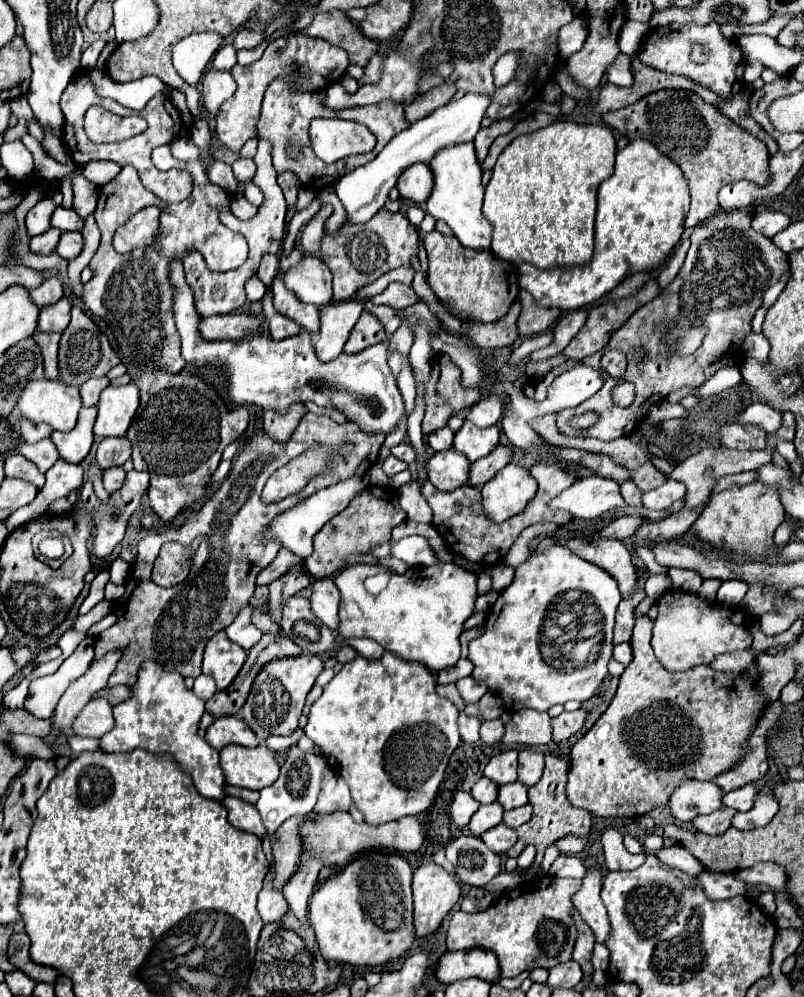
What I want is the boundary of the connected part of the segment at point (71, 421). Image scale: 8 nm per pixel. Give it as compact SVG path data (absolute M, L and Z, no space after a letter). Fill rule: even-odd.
M50 379L30 381L18 399L18 411L24 419L30 423L48 423L58 431L72 431L80 409L78 387Z

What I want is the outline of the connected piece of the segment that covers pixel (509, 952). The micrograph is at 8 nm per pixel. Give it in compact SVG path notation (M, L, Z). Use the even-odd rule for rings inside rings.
M546 875L536 879L530 889L520 887L504 893L486 911L456 911L450 919L446 945L450 951L480 947L496 953L502 977L516 977L522 971L536 967L550 969L556 963L566 963L570 961L578 937L576 923L572 919L572 895L580 889L580 883L582 879L560 879Z

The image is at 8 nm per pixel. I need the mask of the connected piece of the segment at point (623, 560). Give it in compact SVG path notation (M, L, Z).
M568 539L562 541L562 545L568 545L570 551L574 551L584 561L590 561L598 567L602 567L606 573L610 573L620 587L622 599L632 597L636 589L636 567L632 563L630 551L622 545L622 541L614 539Z

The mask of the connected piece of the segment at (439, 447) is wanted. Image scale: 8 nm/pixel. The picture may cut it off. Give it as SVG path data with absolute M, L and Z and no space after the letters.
M442 427L428 435L428 445L434 451L444 451L444 449L452 447L452 439L454 439L454 431L450 427Z

